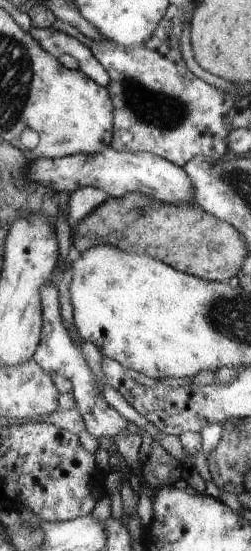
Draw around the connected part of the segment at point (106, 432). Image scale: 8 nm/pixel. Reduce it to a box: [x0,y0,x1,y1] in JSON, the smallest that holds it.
[32,277,127,439]

